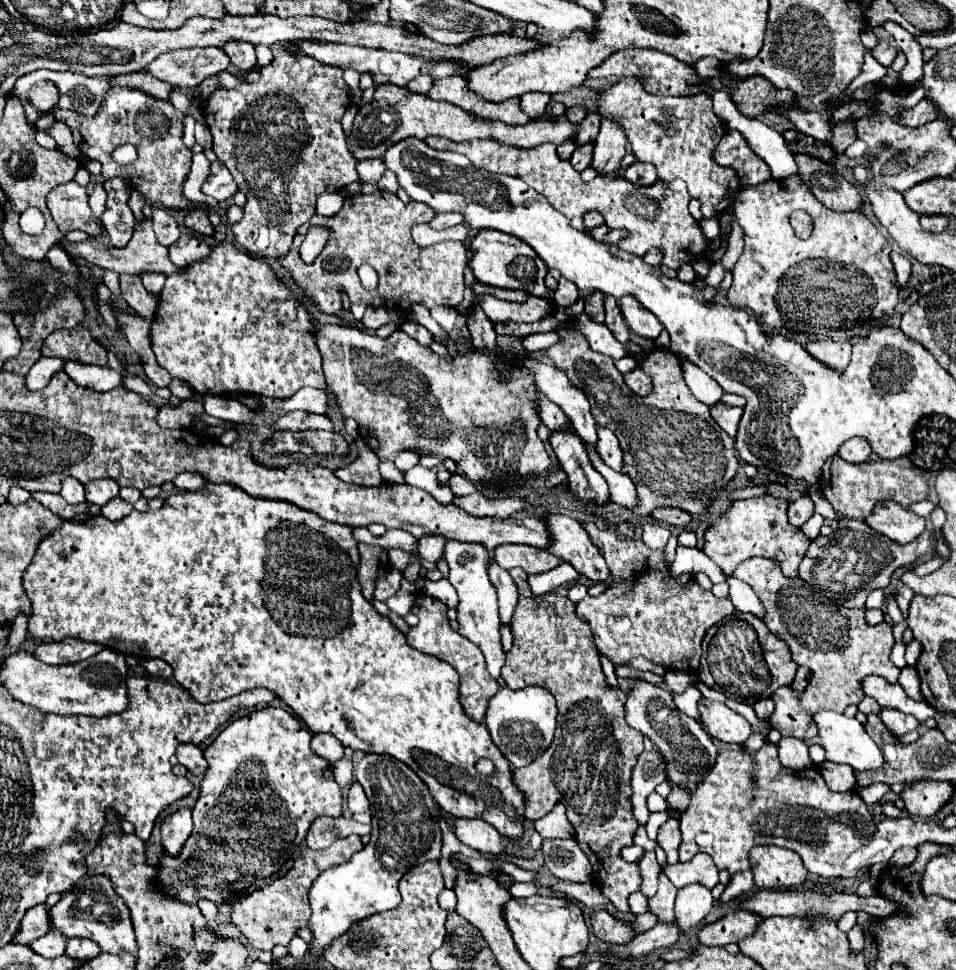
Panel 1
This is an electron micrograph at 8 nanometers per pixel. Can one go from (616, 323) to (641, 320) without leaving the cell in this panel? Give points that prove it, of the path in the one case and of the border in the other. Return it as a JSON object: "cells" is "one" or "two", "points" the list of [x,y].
{"cells":"two","points":[[617,301],[622,316],[624,317],[624,322],[626,322],[628,328],[631,331]]}

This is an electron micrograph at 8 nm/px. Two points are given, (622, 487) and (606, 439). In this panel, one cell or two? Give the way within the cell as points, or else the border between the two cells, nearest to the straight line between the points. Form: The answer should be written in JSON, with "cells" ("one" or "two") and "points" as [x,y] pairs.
{"cells":"two","points":[[596,447],[596,451],[600,455],[600,458],[608,466],[610,466],[610,468],[613,468],[616,472],[623,472]]}

